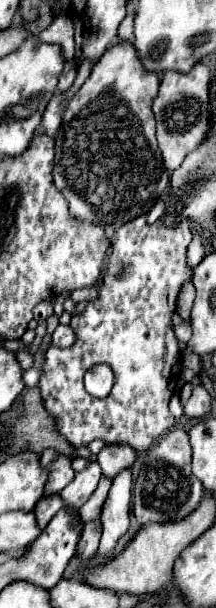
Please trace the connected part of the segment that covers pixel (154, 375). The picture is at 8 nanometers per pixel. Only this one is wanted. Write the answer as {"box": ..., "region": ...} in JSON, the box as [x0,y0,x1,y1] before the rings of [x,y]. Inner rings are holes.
{"box":[38,215,192,455],"region":[[[146,215],[124,223],[110,239],[112,249],[106,261],[98,297],[88,301],[84,313],[72,315],[70,327],[76,333],[74,345],[68,349],[46,351],[42,377],[38,383],[44,407],[54,417],[58,431],[70,445],[88,445],[94,439],[102,439],[106,445],[130,445],[136,455],[140,455],[174,425],[174,415],[168,409],[168,401],[176,389],[176,379],[182,371],[182,359],[170,317],[176,311],[176,299],[182,285],[190,281],[192,275],[186,265],[186,247],[190,241],[192,233],[188,221],[182,221],[176,227],[164,227],[162,221],[148,225]],[[122,265],[126,265],[124,275],[120,275]],[[96,363],[108,363],[116,375],[114,389],[104,399],[86,393],[82,381],[84,373]]]}

